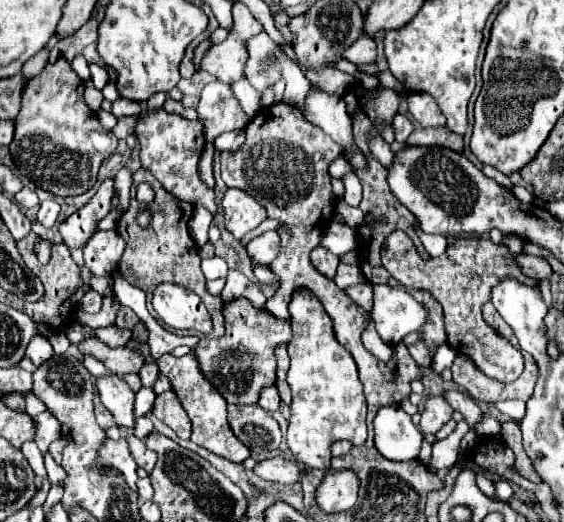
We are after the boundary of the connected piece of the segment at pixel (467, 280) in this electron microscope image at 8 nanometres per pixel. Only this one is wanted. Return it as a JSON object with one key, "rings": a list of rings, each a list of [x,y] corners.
{"rings":[[[392,232],[382,246],[382,264],[404,288],[408,290],[428,290],[444,308],[444,326],[448,334],[448,344],[462,356],[472,358],[472,362],[488,377],[500,382],[514,382],[522,374],[524,358],[508,340],[502,340],[492,326],[482,318],[482,306],[490,302],[492,288],[504,278],[520,280],[532,288],[540,288],[538,280],[530,280],[520,274],[514,258],[504,250],[504,246],[494,244],[484,238],[456,238],[448,244],[446,252],[428,262],[416,252],[416,246],[404,232]]]}

